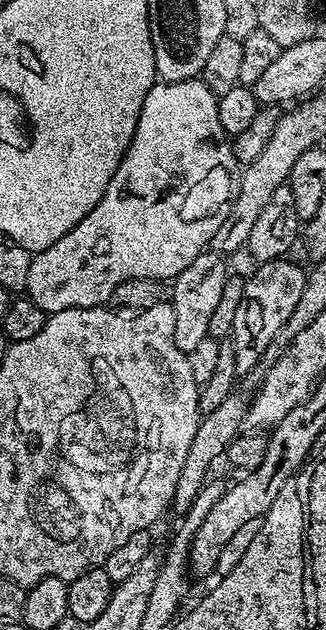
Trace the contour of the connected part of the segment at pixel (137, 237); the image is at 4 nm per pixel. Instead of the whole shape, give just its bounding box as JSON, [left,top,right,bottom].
[26,79,242,315]

